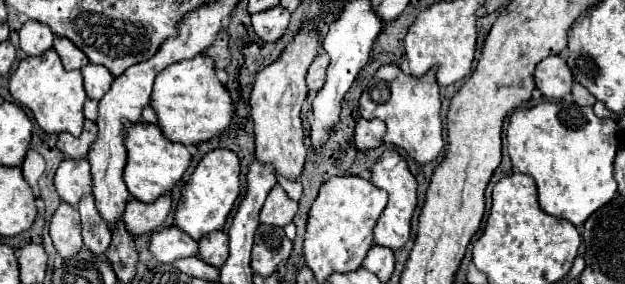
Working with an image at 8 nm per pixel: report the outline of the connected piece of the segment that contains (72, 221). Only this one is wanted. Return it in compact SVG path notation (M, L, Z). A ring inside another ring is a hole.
M62 202L50 220L50 236L54 248L62 258L72 258L76 250L82 248L82 234L80 234L80 216L76 208Z

